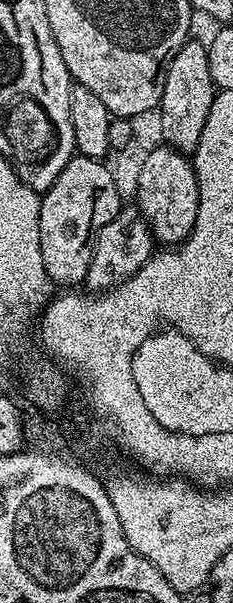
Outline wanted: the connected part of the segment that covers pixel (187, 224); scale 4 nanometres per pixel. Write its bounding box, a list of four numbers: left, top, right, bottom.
[135,144,199,244]

